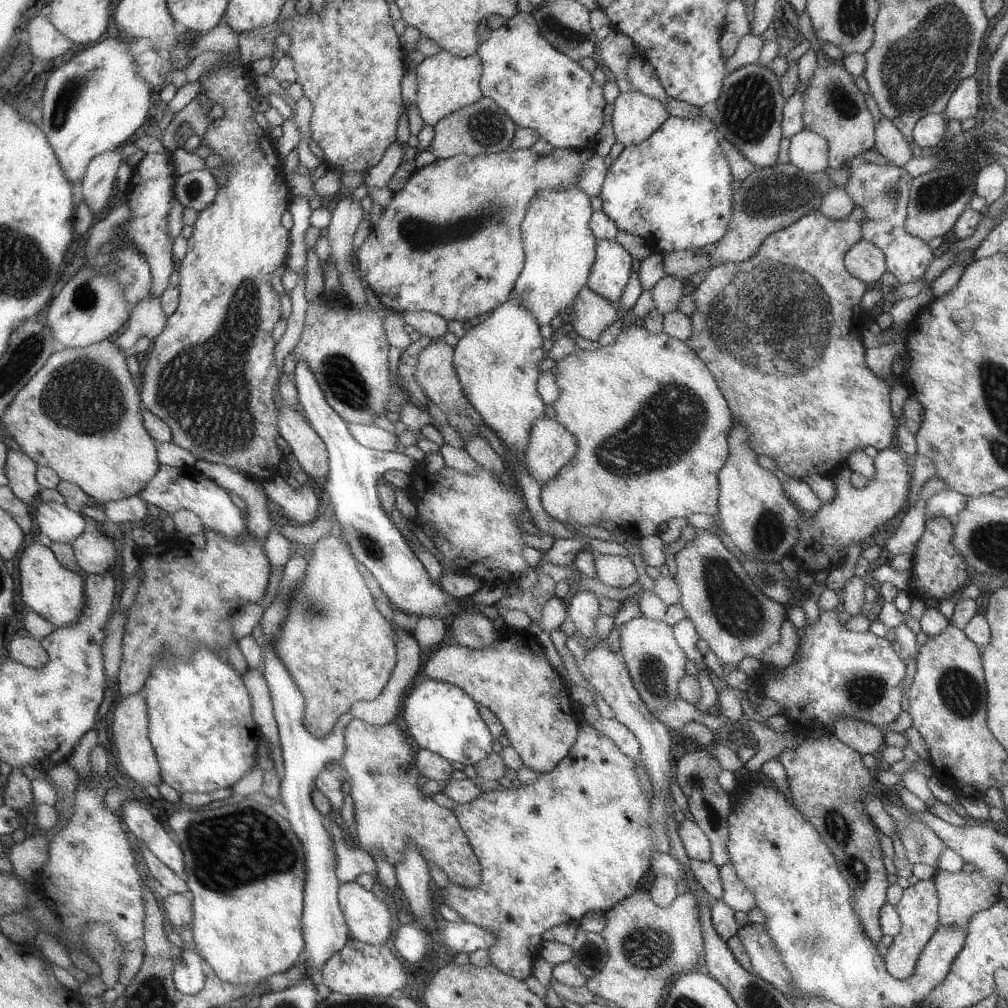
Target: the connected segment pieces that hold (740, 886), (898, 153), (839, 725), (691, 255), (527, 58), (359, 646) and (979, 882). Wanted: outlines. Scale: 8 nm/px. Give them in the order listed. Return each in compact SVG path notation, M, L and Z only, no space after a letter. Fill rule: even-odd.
M727 861L718 867L722 886L721 900L734 911L749 912L757 905L750 889L741 881L734 866Z
M881 115L881 118L874 123L873 150L897 167L903 166L912 158L911 149L905 137L891 119L885 118L885 115Z
M839 717L838 721L834 722L831 733L860 755L871 754L878 746L884 744L879 728L861 719Z
M691 249L662 254L662 265L665 275L671 275L684 281L687 276L695 274L698 270L707 272L711 268L710 260L705 253L698 254Z
M519 12L517 16L508 19L504 25L491 32L490 37L482 43L477 53L480 54L484 64L480 84L484 96L495 99L499 106L514 118L520 128L538 130L553 149L594 149L597 142L595 134L603 124L603 106L606 101L601 94L601 88L591 80L589 72L583 70L577 61L547 42L533 12Z
M335 526L331 534L317 541L304 582L291 594L290 615L272 645L287 665L306 698L305 726L322 739L337 726L338 720L359 701L374 701L381 696L398 664L397 632L391 622L375 608L375 598L359 572L359 561L344 532Z
M941 869L935 870L932 881L937 888L938 894L937 926L957 925L958 927L967 927L969 918L974 913L989 908L1000 897L998 883L993 879L987 879L977 869L969 873L961 869L954 873Z

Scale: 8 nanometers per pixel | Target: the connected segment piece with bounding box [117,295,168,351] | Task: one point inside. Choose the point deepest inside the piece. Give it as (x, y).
(148, 319)

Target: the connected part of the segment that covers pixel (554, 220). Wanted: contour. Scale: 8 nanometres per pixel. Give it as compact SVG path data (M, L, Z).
M575 185L562 191L541 189L531 201L527 216L522 224L526 263L510 298L517 299L524 307L530 309L541 326L552 325L558 317L570 312L574 298L586 286L591 265L594 264L594 254L597 252L597 239L589 225L591 213L589 197Z

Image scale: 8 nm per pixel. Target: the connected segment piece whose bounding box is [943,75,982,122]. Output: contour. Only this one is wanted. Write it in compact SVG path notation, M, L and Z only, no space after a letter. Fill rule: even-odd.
M971 75L954 90L953 96L947 101L946 109L943 111L943 118L947 118L948 121L953 118L961 122L963 119L973 117L977 108L982 106L977 82Z

